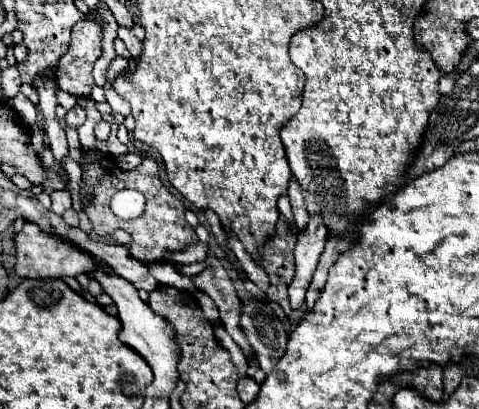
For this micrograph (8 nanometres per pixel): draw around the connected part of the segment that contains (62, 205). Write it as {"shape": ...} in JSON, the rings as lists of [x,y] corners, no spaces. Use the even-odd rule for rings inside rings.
{"shape":[[[59,189],[59,191],[51,191],[51,209],[61,215],[65,209],[71,207],[71,193],[67,189]]]}

